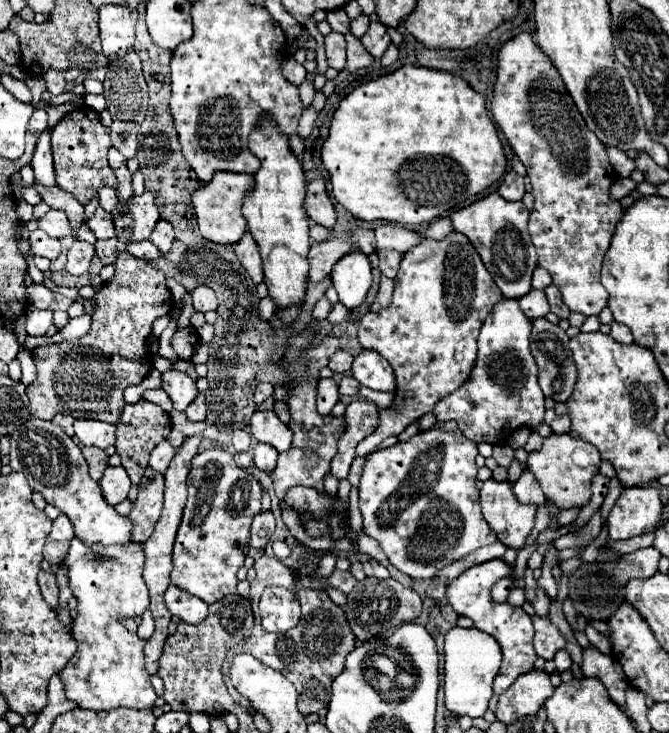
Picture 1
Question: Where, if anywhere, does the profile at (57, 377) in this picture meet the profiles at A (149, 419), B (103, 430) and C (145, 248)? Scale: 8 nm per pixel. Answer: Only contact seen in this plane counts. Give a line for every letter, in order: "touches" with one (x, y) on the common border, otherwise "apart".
A: touches (120, 414)
B: touches (96, 420)
C: touches (139, 257)

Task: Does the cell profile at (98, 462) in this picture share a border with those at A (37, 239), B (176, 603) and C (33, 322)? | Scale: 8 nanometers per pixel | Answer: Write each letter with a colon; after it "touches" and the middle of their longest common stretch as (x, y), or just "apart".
A: apart
B: apart
C: apart

